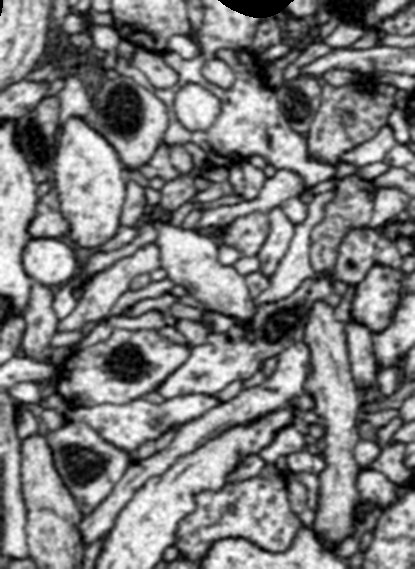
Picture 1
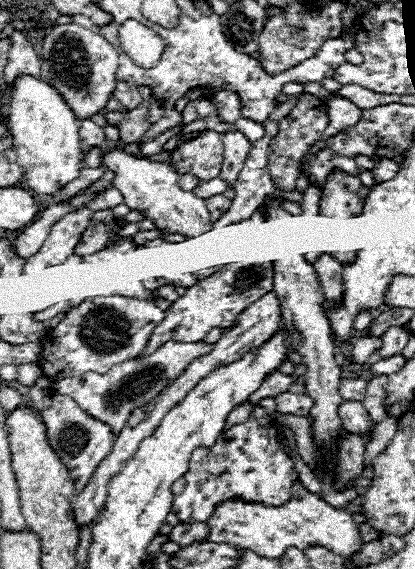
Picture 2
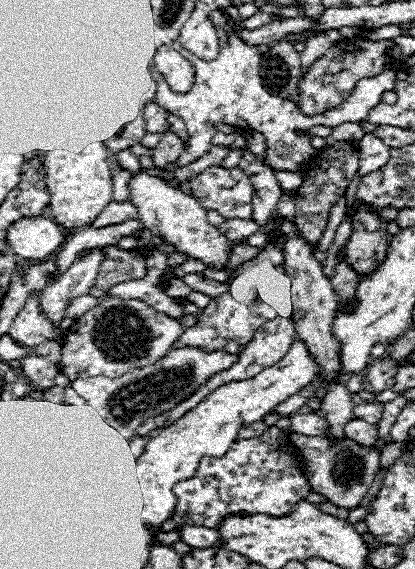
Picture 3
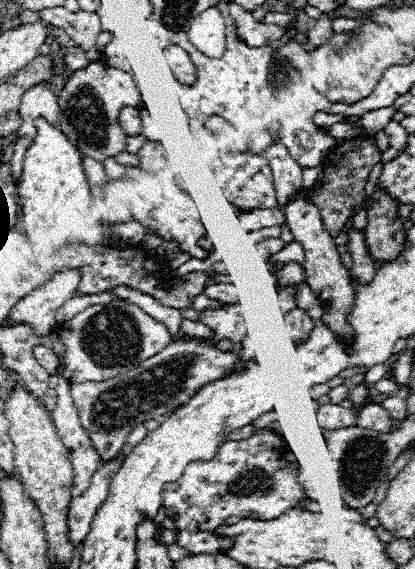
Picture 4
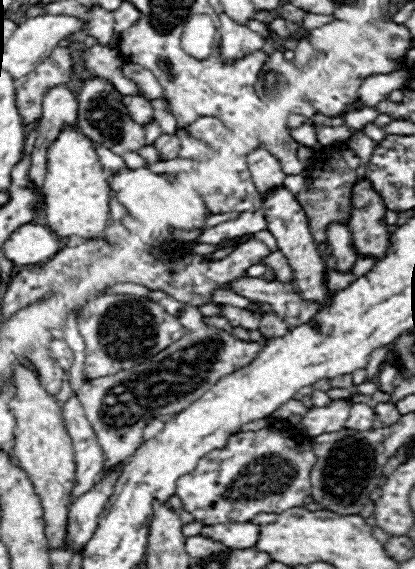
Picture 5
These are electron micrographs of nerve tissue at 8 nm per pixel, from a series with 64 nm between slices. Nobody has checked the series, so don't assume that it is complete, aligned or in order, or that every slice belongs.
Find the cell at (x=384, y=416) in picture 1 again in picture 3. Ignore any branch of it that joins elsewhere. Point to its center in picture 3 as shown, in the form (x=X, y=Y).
(x=386, y=369)

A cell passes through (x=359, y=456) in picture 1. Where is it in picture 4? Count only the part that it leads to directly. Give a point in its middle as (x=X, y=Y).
(x=397, y=407)

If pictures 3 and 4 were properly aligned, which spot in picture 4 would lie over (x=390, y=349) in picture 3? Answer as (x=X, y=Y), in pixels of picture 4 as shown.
(x=413, y=340)

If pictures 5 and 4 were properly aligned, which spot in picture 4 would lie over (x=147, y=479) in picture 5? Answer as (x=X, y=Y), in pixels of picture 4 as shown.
(x=135, y=485)

